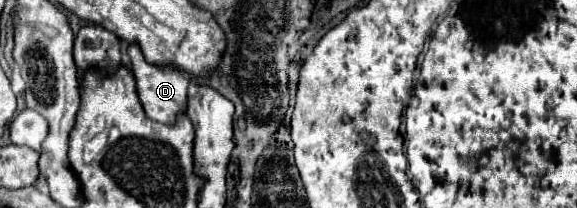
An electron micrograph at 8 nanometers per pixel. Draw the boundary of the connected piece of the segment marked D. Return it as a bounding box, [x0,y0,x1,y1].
[127,45,189,125]

